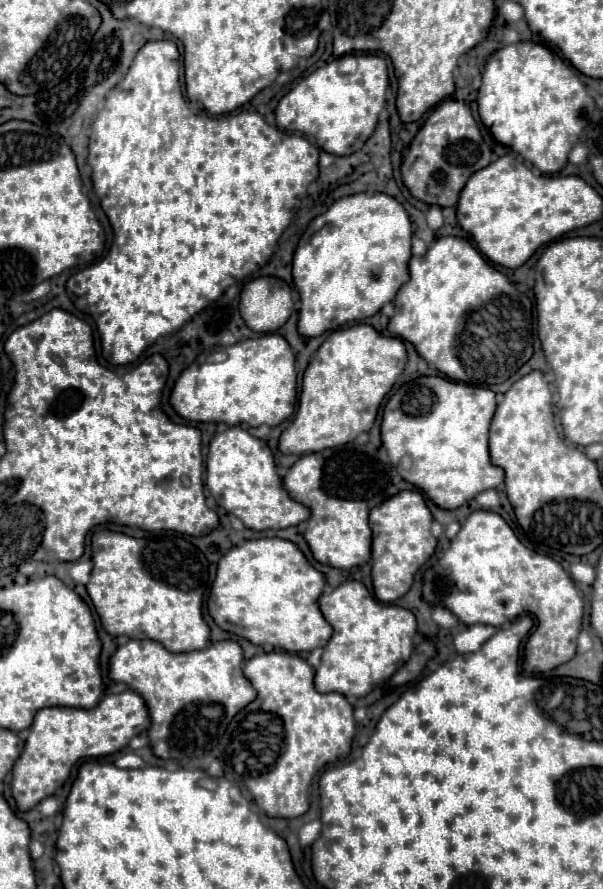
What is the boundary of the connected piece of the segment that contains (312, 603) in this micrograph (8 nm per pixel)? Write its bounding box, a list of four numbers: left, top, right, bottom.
[208,537,332,653]

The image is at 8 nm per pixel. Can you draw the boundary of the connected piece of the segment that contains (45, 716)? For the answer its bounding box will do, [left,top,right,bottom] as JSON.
[10,689,150,811]

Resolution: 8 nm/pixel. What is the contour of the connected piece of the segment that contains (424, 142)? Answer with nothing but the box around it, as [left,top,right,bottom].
[402,99,492,207]

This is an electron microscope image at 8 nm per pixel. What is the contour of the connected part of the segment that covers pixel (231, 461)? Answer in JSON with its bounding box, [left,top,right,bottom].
[206,427,310,529]

